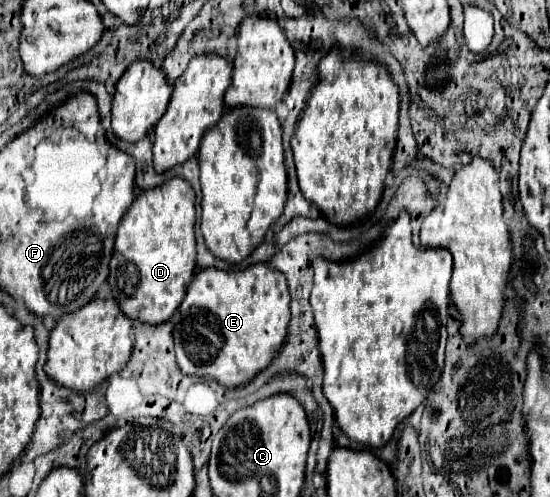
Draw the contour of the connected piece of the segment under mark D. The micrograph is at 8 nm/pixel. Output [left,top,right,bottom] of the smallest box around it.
[107,177,195,325]

